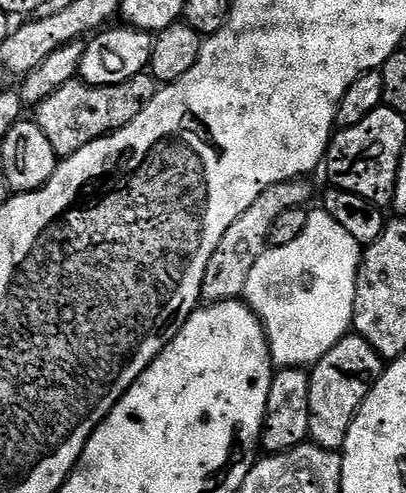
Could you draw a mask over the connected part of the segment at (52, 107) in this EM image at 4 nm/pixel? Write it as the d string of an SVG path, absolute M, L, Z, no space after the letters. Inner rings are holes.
M148 72L114 86L88 86L83 81L74 80L63 84L59 92L51 92L47 100L36 106L35 121L39 128L43 128L43 136L47 136L51 148L55 148L58 159L64 160L79 152L79 148L131 124L131 120L147 108L158 89L159 83Z

